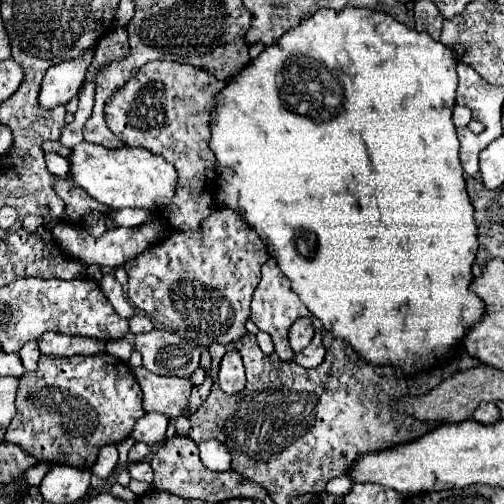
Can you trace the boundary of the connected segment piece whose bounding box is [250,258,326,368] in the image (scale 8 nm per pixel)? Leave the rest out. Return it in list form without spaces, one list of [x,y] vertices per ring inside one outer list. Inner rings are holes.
[[[270,258],[264,266],[262,266],[262,280],[258,284],[258,288],[254,290],[254,296],[252,296],[252,314],[250,314],[250,320],[264,332],[268,332],[272,336],[272,342],[274,342],[274,348],[276,348],[276,354],[280,356],[280,360],[286,360],[286,362],[296,362],[304,368],[316,368],[322,360],[324,360],[324,346],[322,346],[322,338],[320,338],[320,330],[322,330],[322,322],[318,318],[312,316],[310,310],[306,310],[306,306],[302,304],[302,300],[298,298],[298,294],[292,290],[290,286],[290,280],[280,272],[278,264],[274,258]],[[300,316],[308,316],[312,320],[312,326],[314,326],[314,338],[312,342],[302,350],[302,352],[292,352],[290,344],[288,344],[288,328],[292,326],[292,322]]]

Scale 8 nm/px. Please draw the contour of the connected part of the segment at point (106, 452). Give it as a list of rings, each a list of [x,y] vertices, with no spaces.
[[[104,446],[98,454],[98,460],[96,464],[92,466],[92,474],[98,476],[98,478],[108,478],[112,474],[112,470],[116,468],[118,464],[118,450],[116,446]]]

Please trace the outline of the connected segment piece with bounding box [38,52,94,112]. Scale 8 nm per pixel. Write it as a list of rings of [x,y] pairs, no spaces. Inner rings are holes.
[[[88,52],[78,60],[56,64],[46,72],[38,96],[38,104],[44,112],[50,112],[60,104],[68,104],[78,94],[78,88],[84,82],[84,74],[92,62],[92,56],[94,54]]]

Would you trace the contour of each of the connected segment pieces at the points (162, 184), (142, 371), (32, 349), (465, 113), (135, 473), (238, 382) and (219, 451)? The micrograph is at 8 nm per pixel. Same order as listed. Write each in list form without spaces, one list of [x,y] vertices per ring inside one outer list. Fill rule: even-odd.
[[[80,142],[70,150],[70,176],[72,182],[84,188],[92,198],[106,204],[112,210],[120,208],[150,208],[162,210],[174,196],[176,170],[162,156],[152,154],[144,148],[116,148],[108,150],[102,144]]]
[[[130,366],[130,370],[144,392],[142,406],[146,412],[160,412],[166,416],[180,416],[184,412],[192,390],[192,382],[188,378],[158,376],[144,366]]]
[[[26,342],[18,354],[20,354],[22,364],[24,364],[24,368],[26,368],[28,372],[32,372],[32,370],[36,370],[36,368],[38,368],[40,348],[38,348],[38,344],[36,344],[36,342]]]
[[[454,106],[454,116],[452,116],[452,122],[456,128],[464,128],[468,122],[470,122],[470,108],[466,106]]]
[[[142,460],[142,462],[132,462],[132,464],[128,466],[128,472],[130,472],[130,476],[132,476],[134,480],[144,480],[144,482],[148,482],[148,484],[152,486],[152,468],[150,468],[150,464],[148,464],[146,460]]]
[[[230,350],[224,354],[218,372],[218,384],[226,394],[234,394],[244,388],[246,376],[244,376],[244,364],[238,350]]]
[[[206,440],[198,448],[200,448],[202,464],[206,468],[216,472],[230,470],[230,452],[222,444],[218,444],[218,440]]]

